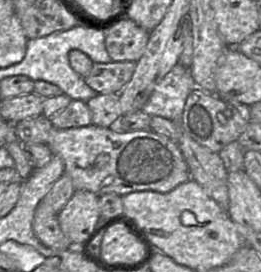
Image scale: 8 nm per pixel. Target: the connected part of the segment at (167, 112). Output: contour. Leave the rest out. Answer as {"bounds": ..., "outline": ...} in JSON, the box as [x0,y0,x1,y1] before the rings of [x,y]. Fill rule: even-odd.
{"bounds":[141,63,196,122],"outline":[[[177,63],[155,86],[141,111],[180,122],[187,96],[196,86],[189,68]]]}

